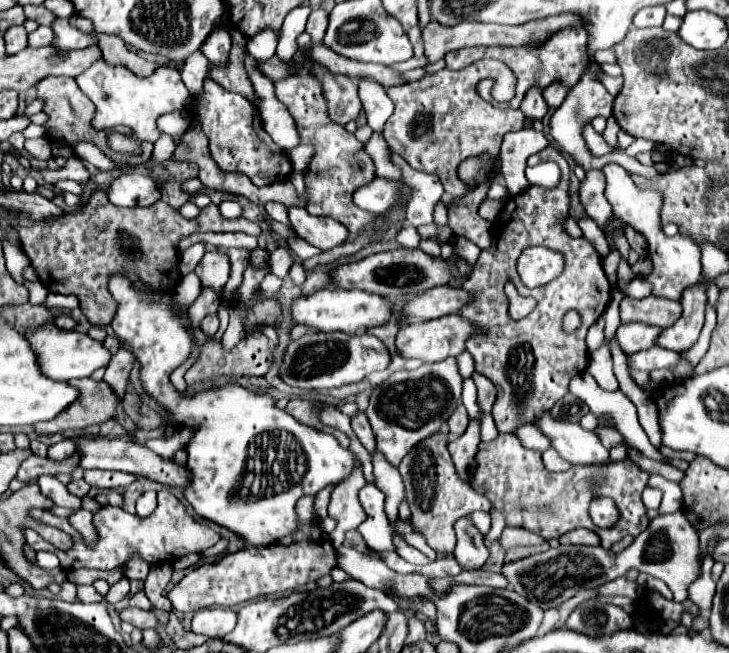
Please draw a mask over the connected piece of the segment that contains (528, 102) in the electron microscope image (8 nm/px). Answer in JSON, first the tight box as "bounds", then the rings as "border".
{"bounds":[520,88,548,120],"border":[[[532,88],[530,94],[526,94],[526,100],[522,102],[520,110],[530,118],[530,120],[544,120],[548,106],[542,100],[542,92],[538,92],[538,88]]]}

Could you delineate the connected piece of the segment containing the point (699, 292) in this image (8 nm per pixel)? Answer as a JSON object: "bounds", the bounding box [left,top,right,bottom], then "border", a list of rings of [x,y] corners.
{"bounds":[658,288,706,354],"border":[[[686,288],[682,292],[682,316],[680,320],[666,328],[666,332],[658,338],[658,346],[664,346],[668,350],[674,350],[678,354],[688,352],[702,330],[704,324],[704,306],[706,306],[706,292],[702,288]]]}

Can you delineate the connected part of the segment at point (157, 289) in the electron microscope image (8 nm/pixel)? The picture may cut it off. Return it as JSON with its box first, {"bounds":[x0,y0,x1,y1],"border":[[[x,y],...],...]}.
{"bounds":[18,190,260,326],"border":[[[94,190],[92,196],[88,198],[86,204],[82,204],[78,210],[74,212],[64,212],[62,216],[52,216],[52,218],[44,218],[44,220],[36,220],[32,226],[24,228],[18,226],[18,236],[20,236],[20,244],[24,254],[28,256],[30,264],[34,266],[38,280],[56,294],[74,294],[80,300],[80,310],[82,314],[90,320],[90,324],[94,326],[108,326],[118,310],[118,304],[114,300],[108,300],[108,280],[112,274],[124,274],[132,286],[142,292],[154,292],[154,294],[172,294],[180,282],[180,254],[178,254],[178,242],[182,238],[188,238],[190,234],[195,232],[244,232],[258,236],[260,234],[260,226],[256,222],[244,220],[244,218],[236,218],[236,220],[226,220],[220,216],[218,206],[210,204],[202,210],[200,216],[188,220],[182,214],[178,214],[178,210],[174,210],[172,206],[168,206],[166,202],[158,200],[150,206],[144,208],[116,208],[114,204],[108,202],[106,198],[106,190]]]}

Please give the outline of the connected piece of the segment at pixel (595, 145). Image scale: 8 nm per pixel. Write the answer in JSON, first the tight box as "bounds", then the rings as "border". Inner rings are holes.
{"bounds":[586,124,622,156],"border":[[[588,124],[586,126],[586,142],[590,144],[594,156],[602,156],[602,154],[614,154],[614,152],[622,152],[620,146],[610,146],[606,144],[606,140],[594,132],[594,128]]]}

